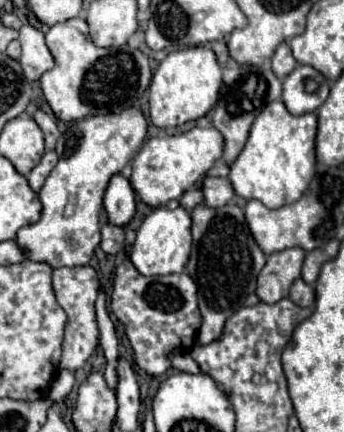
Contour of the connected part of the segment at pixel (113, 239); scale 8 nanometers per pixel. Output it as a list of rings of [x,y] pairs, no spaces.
[[[104,219],[104,223],[100,225],[100,233],[102,233],[102,241],[100,247],[104,253],[116,255],[122,247],[124,247],[124,227],[112,225]]]

